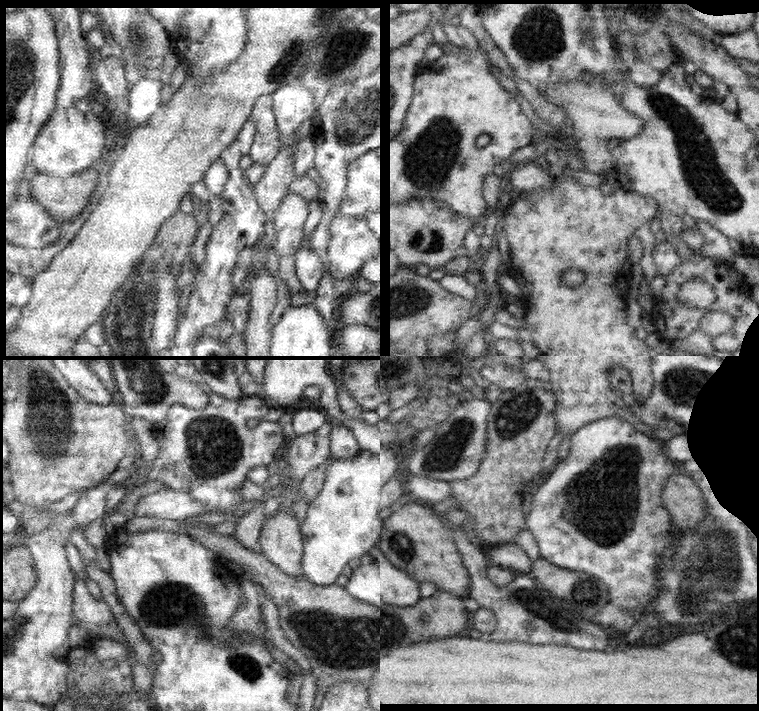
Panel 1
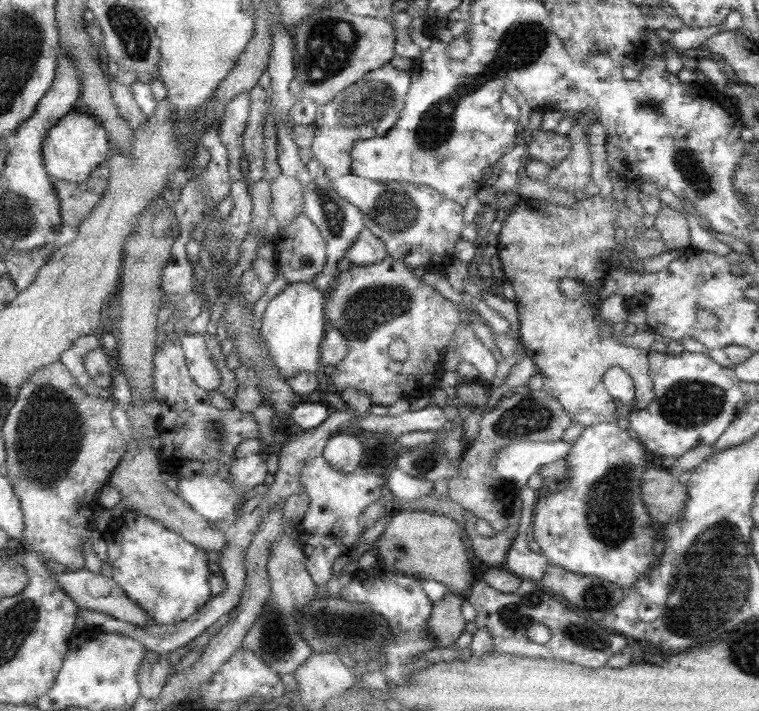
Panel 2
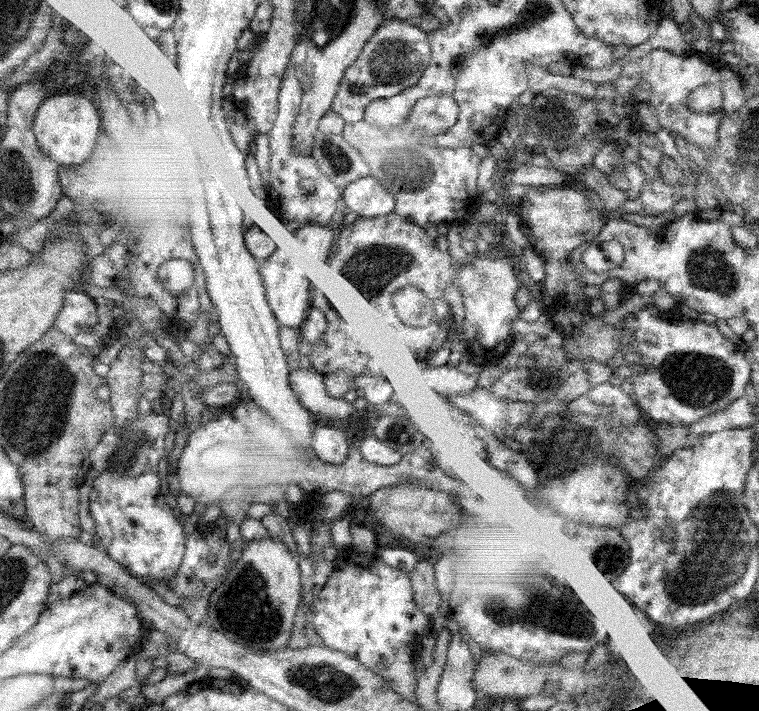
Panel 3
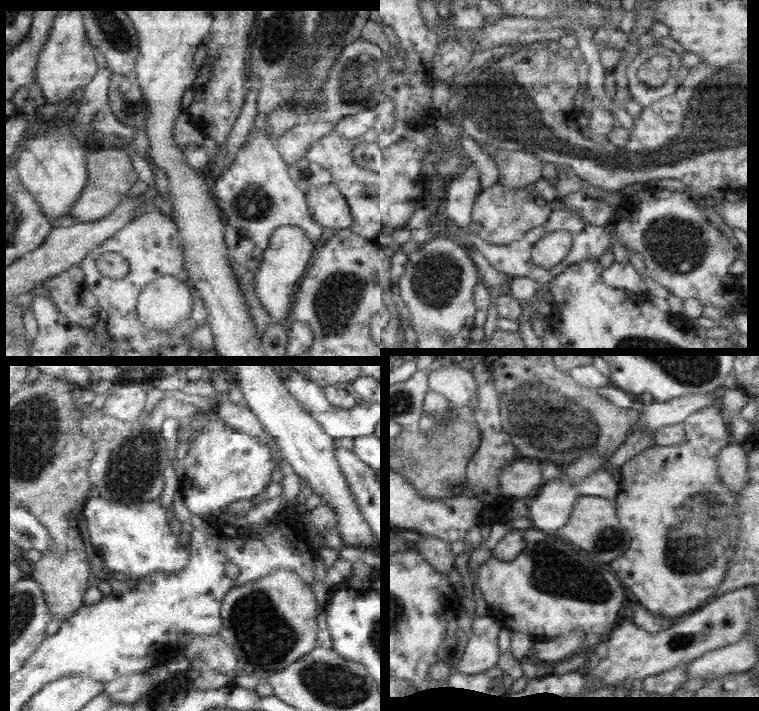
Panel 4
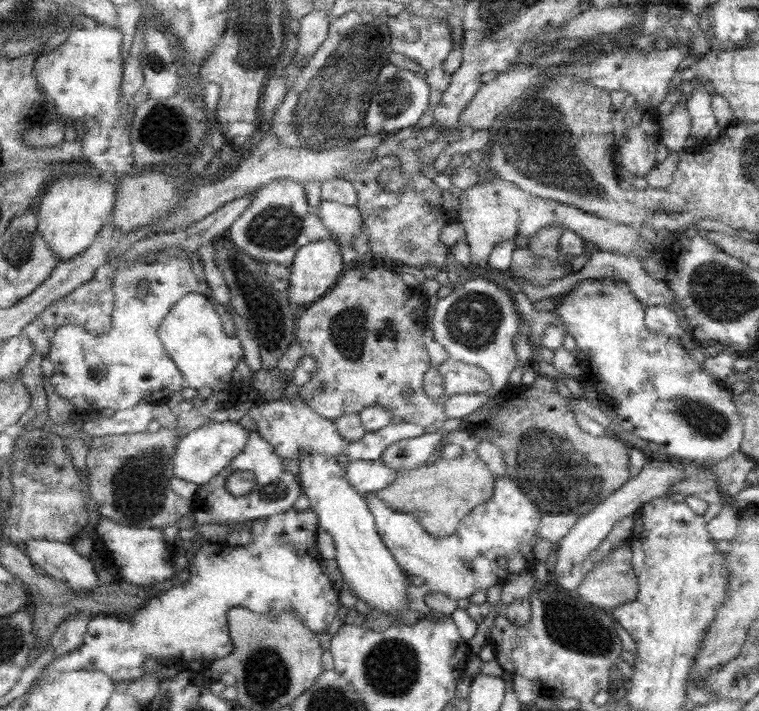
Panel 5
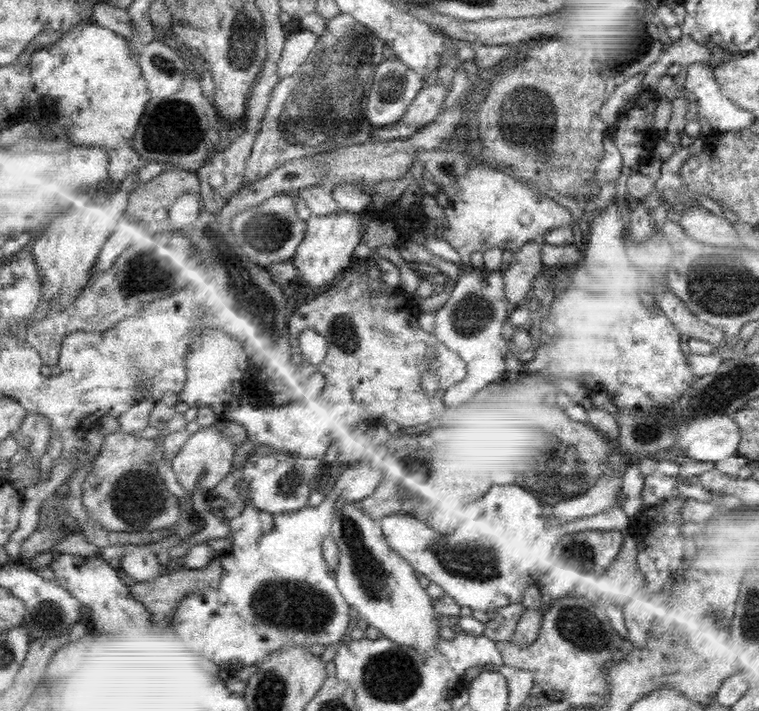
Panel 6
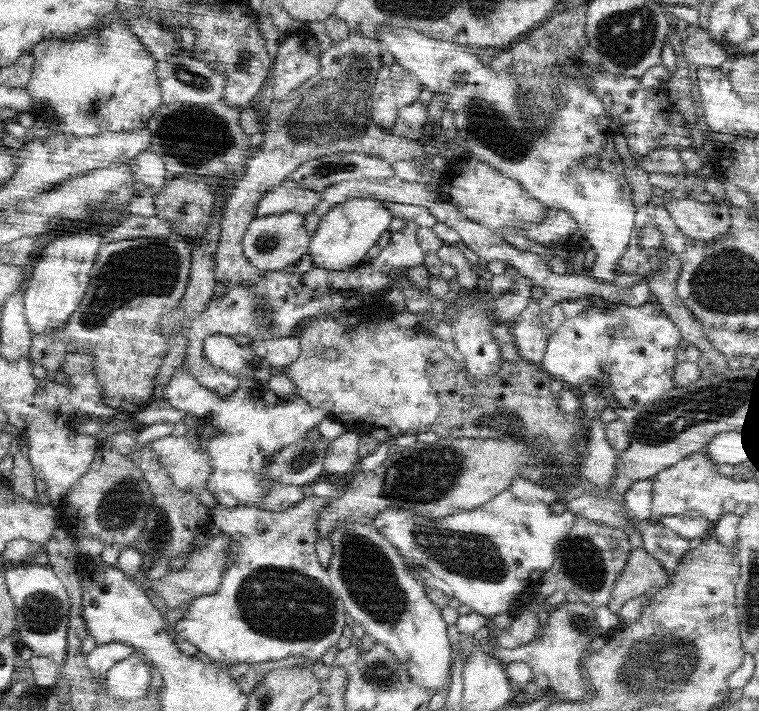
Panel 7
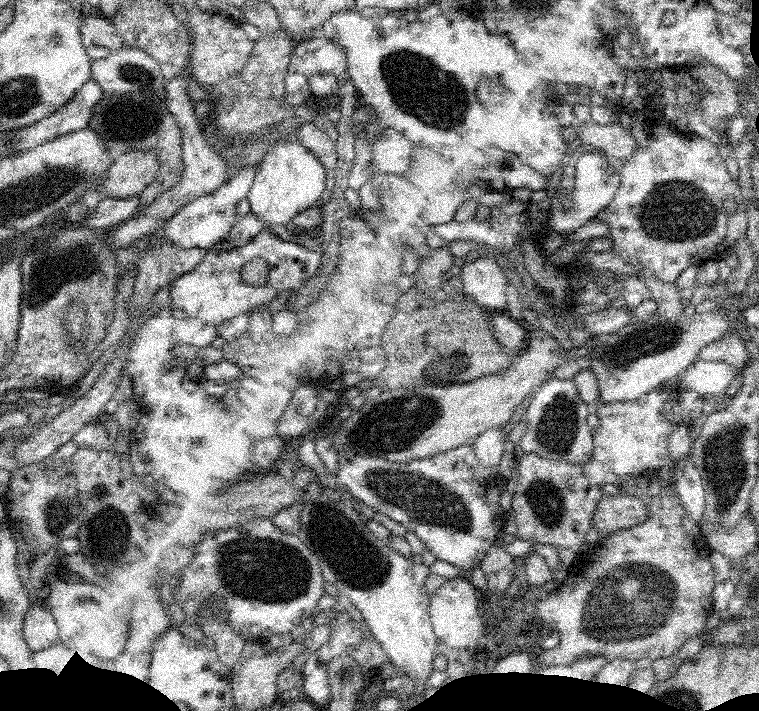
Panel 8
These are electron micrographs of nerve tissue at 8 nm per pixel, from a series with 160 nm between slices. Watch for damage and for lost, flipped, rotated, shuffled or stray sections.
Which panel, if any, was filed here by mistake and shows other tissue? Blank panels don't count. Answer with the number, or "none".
none

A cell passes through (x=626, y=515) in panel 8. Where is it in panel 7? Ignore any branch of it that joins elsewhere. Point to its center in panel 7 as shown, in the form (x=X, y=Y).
(x=641, y=572)

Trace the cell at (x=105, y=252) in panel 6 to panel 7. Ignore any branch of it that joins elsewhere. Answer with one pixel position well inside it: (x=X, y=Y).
(x=152, y=227)

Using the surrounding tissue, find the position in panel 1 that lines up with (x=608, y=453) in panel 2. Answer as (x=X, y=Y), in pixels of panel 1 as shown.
(x=606, y=445)

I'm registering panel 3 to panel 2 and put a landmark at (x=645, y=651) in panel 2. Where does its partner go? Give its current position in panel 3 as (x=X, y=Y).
(x=644, y=615)

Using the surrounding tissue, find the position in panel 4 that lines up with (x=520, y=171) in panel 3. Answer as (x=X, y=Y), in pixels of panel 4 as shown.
(x=467, y=166)

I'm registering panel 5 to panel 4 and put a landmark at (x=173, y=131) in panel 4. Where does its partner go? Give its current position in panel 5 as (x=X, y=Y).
(x=197, y=150)

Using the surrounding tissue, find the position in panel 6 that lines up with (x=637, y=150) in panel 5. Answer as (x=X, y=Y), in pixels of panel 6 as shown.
(x=632, y=146)

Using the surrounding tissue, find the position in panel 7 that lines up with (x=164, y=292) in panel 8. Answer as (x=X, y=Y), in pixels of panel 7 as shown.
(x=226, y=310)

